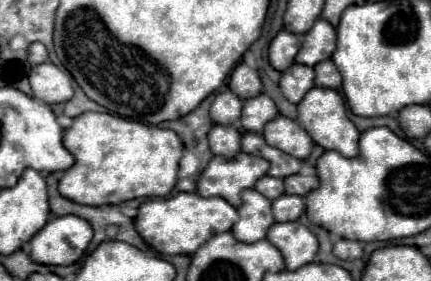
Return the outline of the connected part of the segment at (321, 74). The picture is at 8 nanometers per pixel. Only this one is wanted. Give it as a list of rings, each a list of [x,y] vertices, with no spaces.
[[[323,61],[323,63],[315,65],[315,85],[317,87],[331,87],[331,89],[341,87],[341,75],[339,75],[335,63]]]

